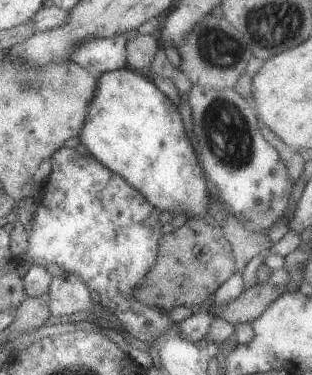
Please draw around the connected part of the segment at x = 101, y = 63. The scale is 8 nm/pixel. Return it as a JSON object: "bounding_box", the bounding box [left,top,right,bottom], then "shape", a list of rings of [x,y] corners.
{"bounding_box":[72,34,130,75],"shape":[[[126,34],[82,43],[72,60],[99,75],[130,67],[129,43]]]}

